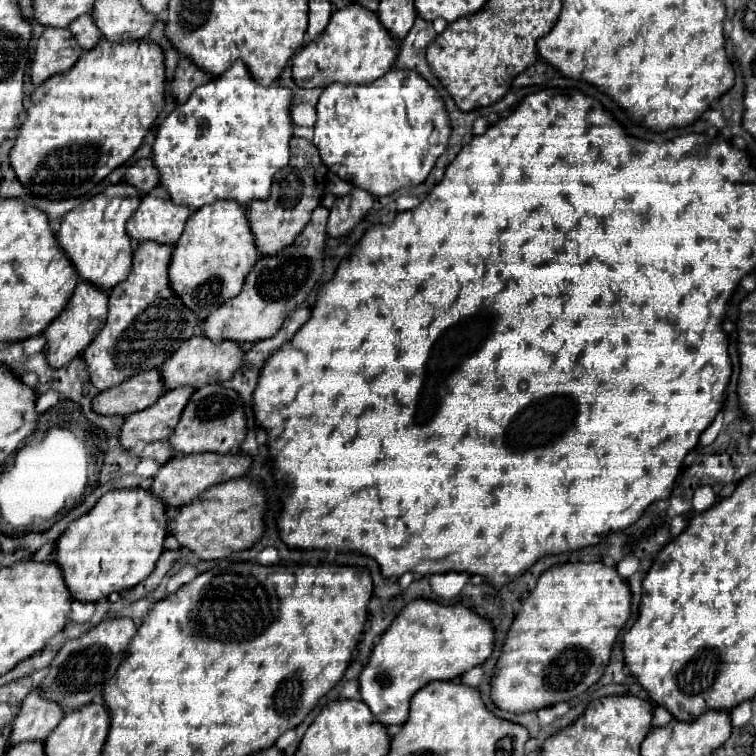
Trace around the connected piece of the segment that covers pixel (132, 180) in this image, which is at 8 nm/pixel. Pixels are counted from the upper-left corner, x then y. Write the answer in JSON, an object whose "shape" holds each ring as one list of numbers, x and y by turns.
{"shape":[[141,160,129,166,127,176,123,178,125,184,131,184,139,190,139,194,147,194,157,186,157,168,149,164,149,160]]}

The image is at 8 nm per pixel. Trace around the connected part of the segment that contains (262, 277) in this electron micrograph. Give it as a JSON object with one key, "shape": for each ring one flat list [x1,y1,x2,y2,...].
{"shape":[[315,208,305,232,301,232,301,236,297,236,297,240,285,248,285,252,279,252,277,256,265,256,265,260,259,258,245,278,243,290,205,318,203,336,215,344,223,340,233,340,239,344,259,342,275,336,285,318,307,298,323,272,323,250,327,238,325,224,325,210]]}

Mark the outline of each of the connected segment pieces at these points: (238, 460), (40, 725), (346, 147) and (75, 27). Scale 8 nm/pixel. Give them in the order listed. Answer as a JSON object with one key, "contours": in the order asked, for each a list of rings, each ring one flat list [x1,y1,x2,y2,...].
{"contours":[[[185,454,185,456,173,456,153,476,153,484,149,490,167,508,179,508,179,506,189,504,191,500,201,496,201,492,205,492,207,488,211,488,215,484,245,476,249,466,251,466,251,458,245,454,225,454,225,456,221,456,221,454]],[[33,690,21,704,19,716,13,720,9,748,21,742,37,742,45,740,45,736,61,722,65,714,57,704,49,704,45,698]],[[389,70,371,84,331,84,323,90,317,104,317,122,313,144,319,150,323,164,341,180,351,182,357,188,367,190,371,196,387,196,401,188,419,186,431,172,437,158,445,152,451,134,451,124,437,96,435,88,427,80,421,80,415,72]],[[89,14,85,16,79,16,77,20,73,20,67,30,73,34,73,38,77,40,77,44,83,48,83,50,91,50,97,46,101,34,93,28,93,20,89,20]]]}

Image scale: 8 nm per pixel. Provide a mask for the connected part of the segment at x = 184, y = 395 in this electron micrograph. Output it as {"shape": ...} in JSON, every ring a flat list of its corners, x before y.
{"shape":[[175,388,163,392,159,400,147,410,129,414,121,426,121,436,119,436,121,448,131,450,135,448,137,440,143,440,147,444,157,440,167,440,173,428,177,426,177,420,181,418,181,412,189,402,191,394,193,394,191,388]]}

